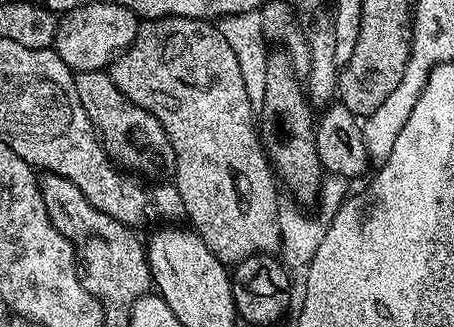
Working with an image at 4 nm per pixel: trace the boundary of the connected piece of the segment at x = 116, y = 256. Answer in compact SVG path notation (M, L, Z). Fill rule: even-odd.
M42 172L40 183L44 206L48 210L52 226L56 226L56 230L60 230L60 234L64 234L64 238L68 238L68 242L74 247L74 257L78 260L78 277L82 279L84 290L88 290L88 294L101 300L107 309L129 309L134 301L147 295L152 288L150 263L146 260L143 241L138 241L139 233L127 224L116 222L116 218L108 218L104 210L96 210L96 206L92 206L92 202L88 202L88 198L80 194L80 189L73 182L68 182L68 178L60 178L51 172Z

